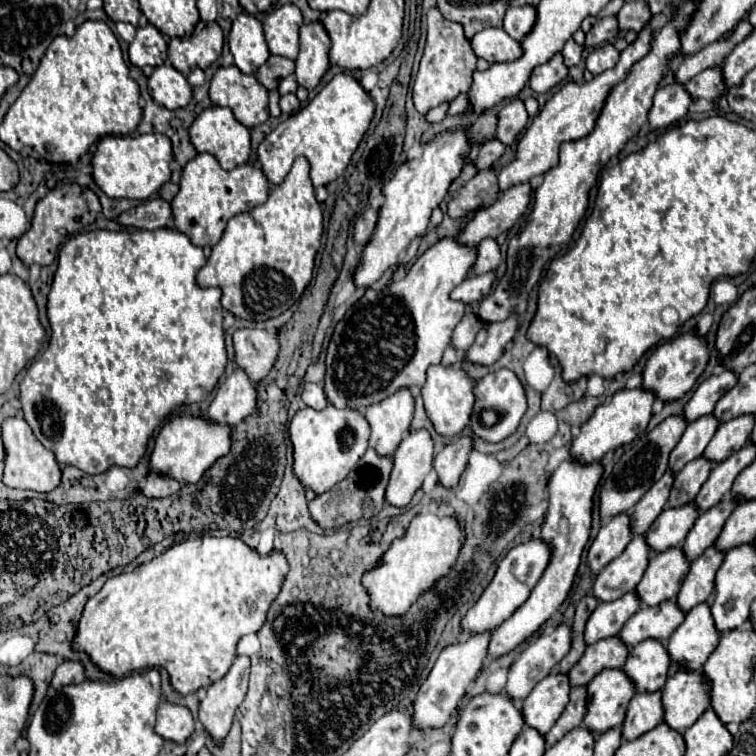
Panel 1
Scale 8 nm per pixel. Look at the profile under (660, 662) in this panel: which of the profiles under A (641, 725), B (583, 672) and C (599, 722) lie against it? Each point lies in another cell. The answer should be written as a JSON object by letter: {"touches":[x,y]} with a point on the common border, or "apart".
{"A":{"touches":[648,692]},"B":{"touches":[626,658]},"C":{"touches":[629,678]}}

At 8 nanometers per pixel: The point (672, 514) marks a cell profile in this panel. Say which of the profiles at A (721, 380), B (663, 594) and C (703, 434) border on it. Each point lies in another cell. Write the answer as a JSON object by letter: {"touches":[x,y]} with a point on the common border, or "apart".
{"A":"apart","B":{"touches":[667,549]},"C":"apart"}

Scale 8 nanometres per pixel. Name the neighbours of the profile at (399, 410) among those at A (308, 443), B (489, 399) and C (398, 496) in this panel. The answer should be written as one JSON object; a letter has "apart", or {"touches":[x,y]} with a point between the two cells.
{"A":{"touches":[369,428]},"B":"apart","C":{"touches":[396,449]}}

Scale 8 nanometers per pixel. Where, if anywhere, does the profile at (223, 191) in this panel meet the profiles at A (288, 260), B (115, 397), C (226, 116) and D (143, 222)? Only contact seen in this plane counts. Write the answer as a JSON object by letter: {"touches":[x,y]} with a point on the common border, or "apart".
{"A":{"touches":[242,212]},"B":{"touches":[186,236]},"C":{"touches":[218,161]},"D":{"touches":[171,214]}}

